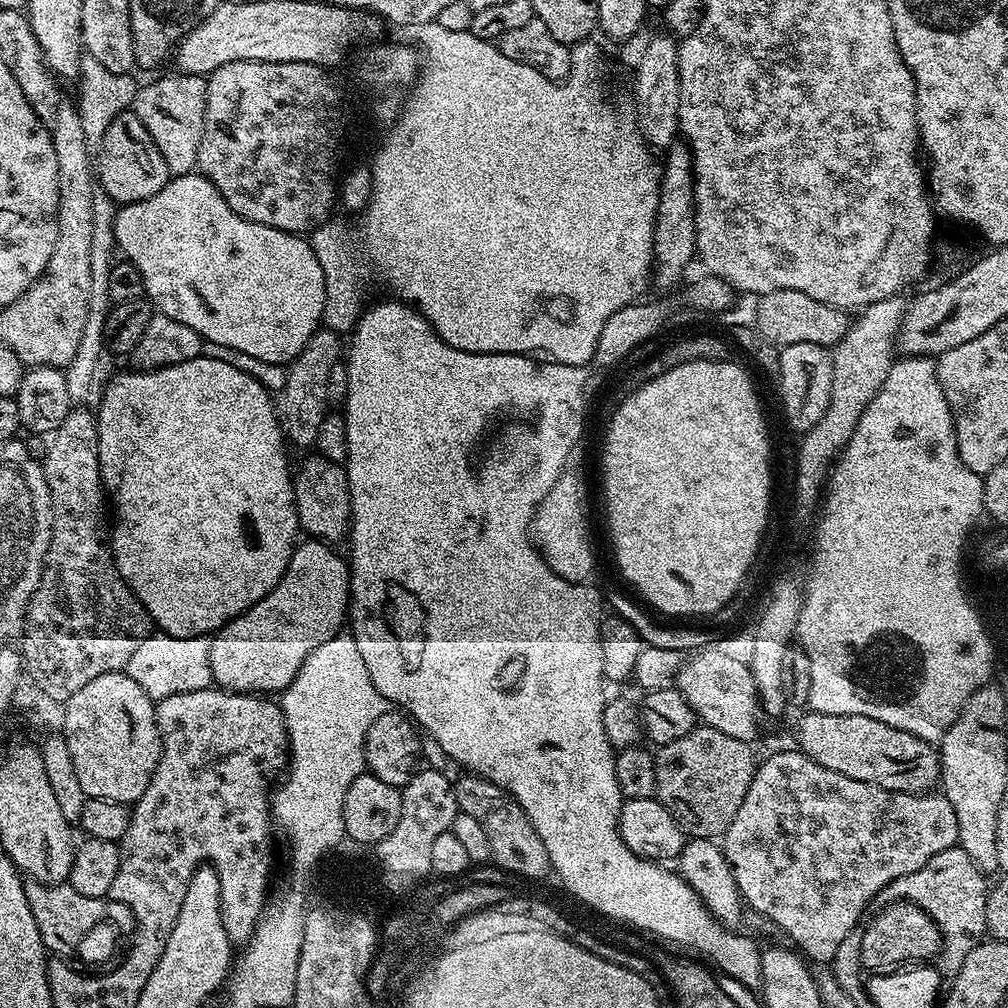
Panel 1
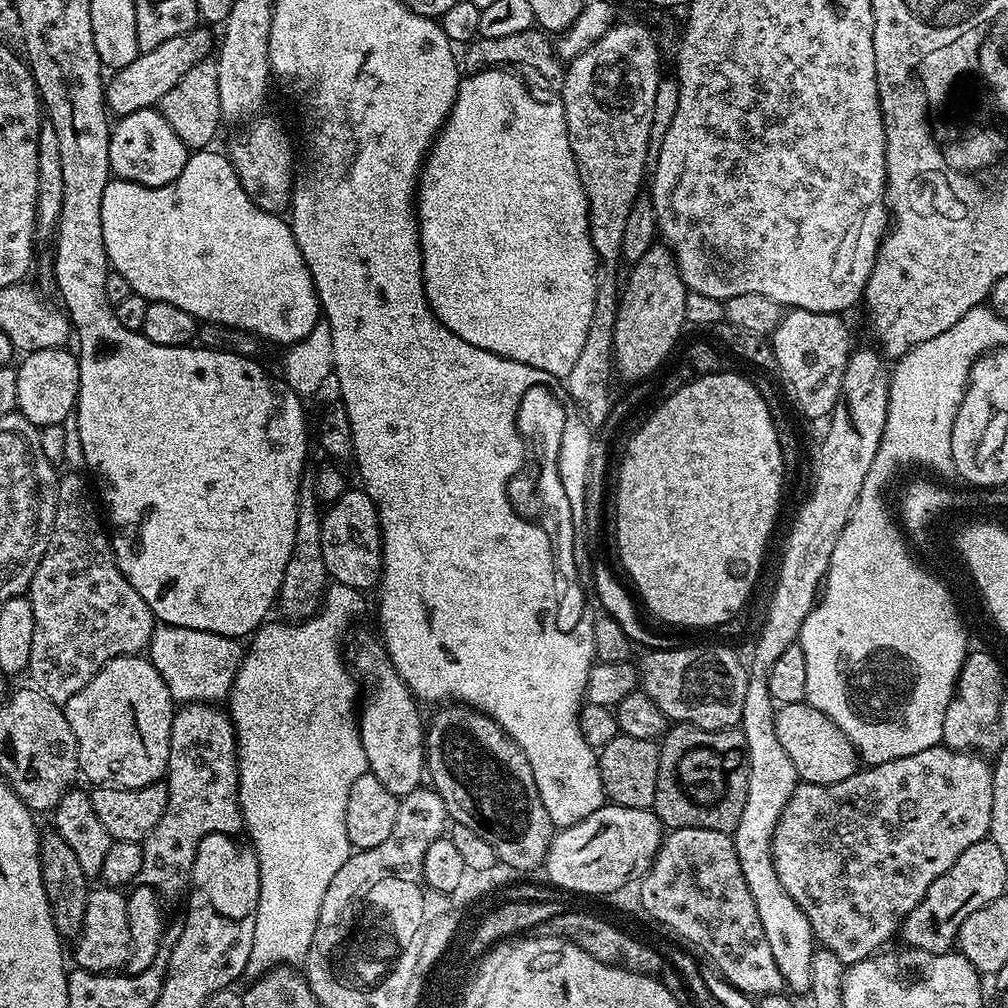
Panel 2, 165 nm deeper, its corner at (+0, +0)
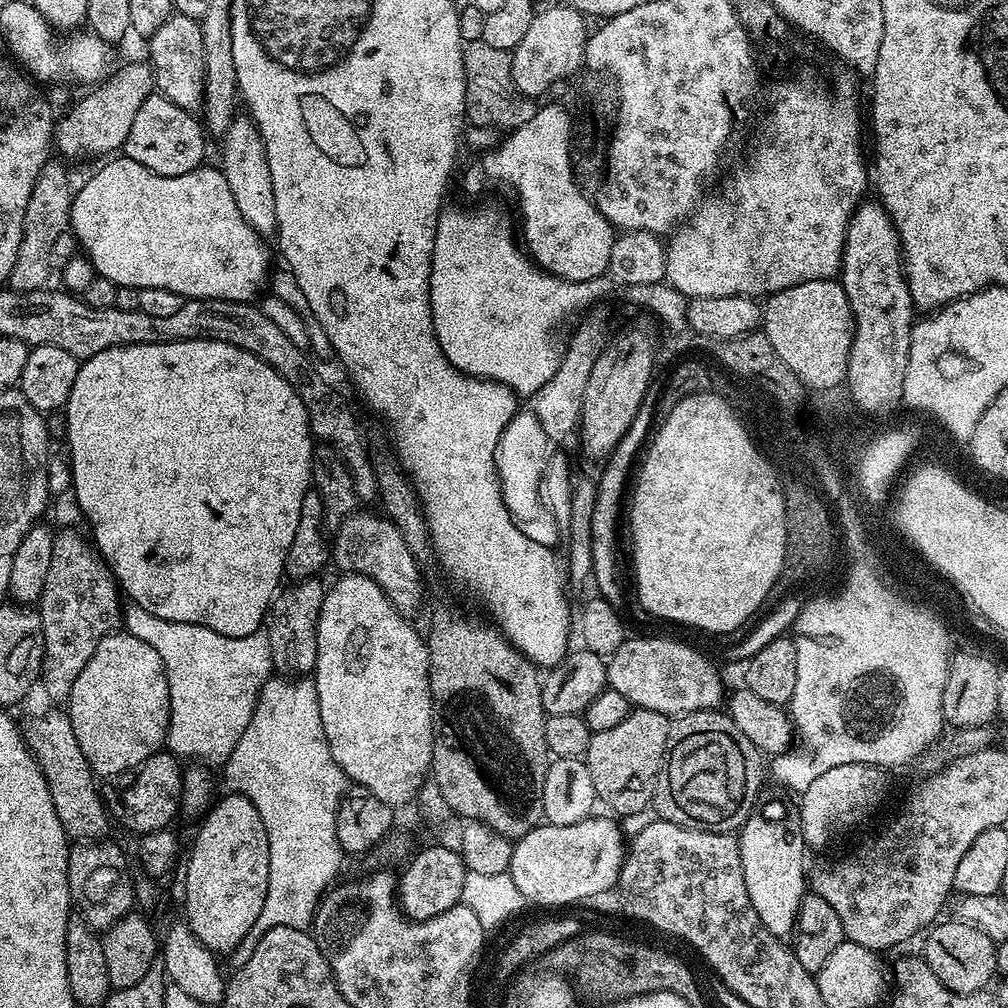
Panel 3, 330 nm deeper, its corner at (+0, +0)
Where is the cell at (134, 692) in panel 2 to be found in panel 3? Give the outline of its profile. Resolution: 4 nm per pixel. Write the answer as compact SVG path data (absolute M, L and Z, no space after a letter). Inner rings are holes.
M123 630L110 632L96 643L96 648L86 662L86 666L83 667L81 674L75 679L74 688L70 690L70 694L66 701L66 714L74 726L74 738L78 738L78 746L82 746L82 754L86 754L86 762L90 762L90 766L97 777L120 776L123 772L128 771L128 773L131 773L133 770L139 768L142 762L146 762L146 758L150 758L156 752L161 751L161 749L165 747L168 739L170 694L168 693L166 670L162 666L162 658L158 658L157 652L155 652L149 644L142 642L142 638L134 638L130 633Z

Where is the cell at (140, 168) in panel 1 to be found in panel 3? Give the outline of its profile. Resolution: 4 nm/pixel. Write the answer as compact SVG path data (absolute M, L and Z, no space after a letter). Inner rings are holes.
M153 94L138 109L134 123L130 125L130 134L126 134L122 152L154 174L181 176L205 163L204 140L206 141L205 129L193 113L182 110L182 106L174 106L170 98Z

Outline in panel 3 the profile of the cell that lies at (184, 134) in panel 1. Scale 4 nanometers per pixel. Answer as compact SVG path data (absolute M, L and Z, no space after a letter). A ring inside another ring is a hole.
M174 14L170 18L166 18L166 22L162 22L162 26L158 26L158 30L154 30L154 34L147 37L148 56L147 63L152 65L152 74L154 77L154 88L159 95L170 98L170 102L174 102L174 106L182 106L182 110L196 114L201 111L204 102L204 66L205 58L202 54L202 30L200 29L200 21Z

